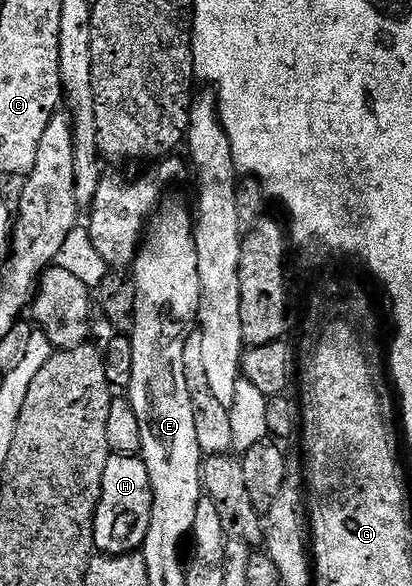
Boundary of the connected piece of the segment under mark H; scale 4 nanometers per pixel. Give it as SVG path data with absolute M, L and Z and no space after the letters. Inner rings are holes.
M112 454L106 460L106 472L102 472L102 496L94 516L94 547L100 554L134 554L143 547L150 532L152 519L152 485L150 472L143 457Z

